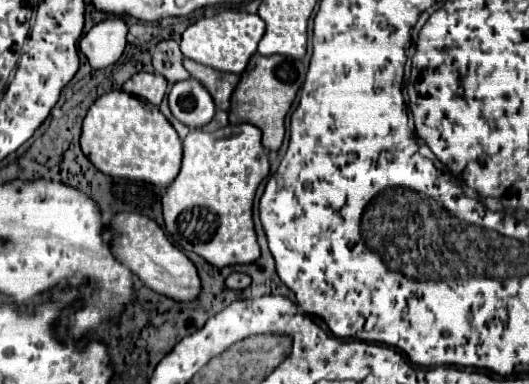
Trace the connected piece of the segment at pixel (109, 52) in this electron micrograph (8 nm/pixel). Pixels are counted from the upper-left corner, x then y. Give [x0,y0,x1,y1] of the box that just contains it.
[80,18,128,70]

